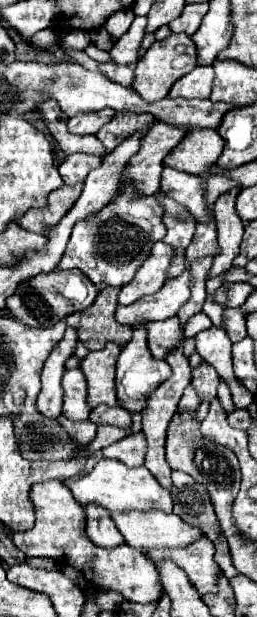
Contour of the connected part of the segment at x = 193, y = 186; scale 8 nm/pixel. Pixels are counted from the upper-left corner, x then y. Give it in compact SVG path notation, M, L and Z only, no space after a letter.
M166 166L162 172L160 190L166 196L172 196L176 202L184 204L198 222L208 222L212 218L212 212L204 202L204 186L202 184L204 184L204 180L200 176L192 176L192 174L172 170Z

